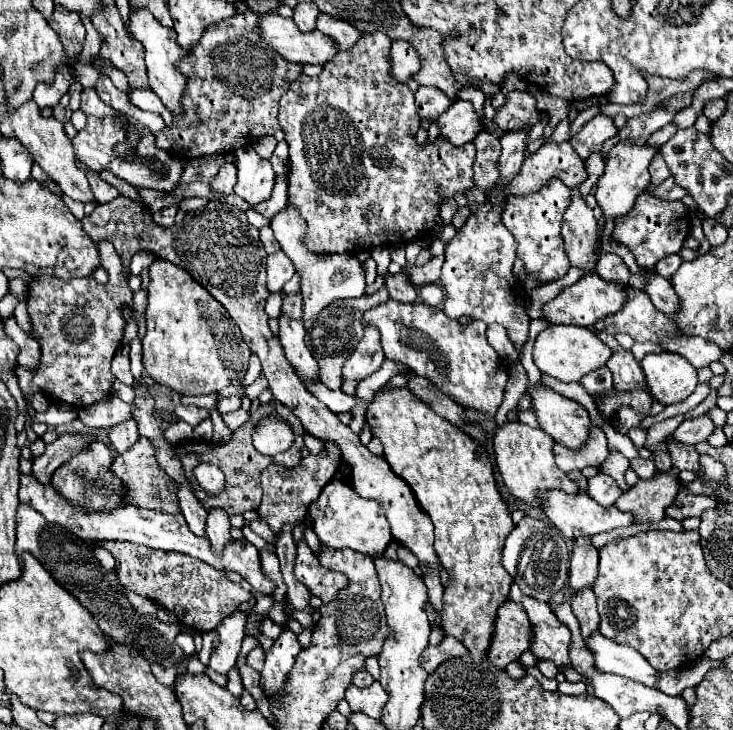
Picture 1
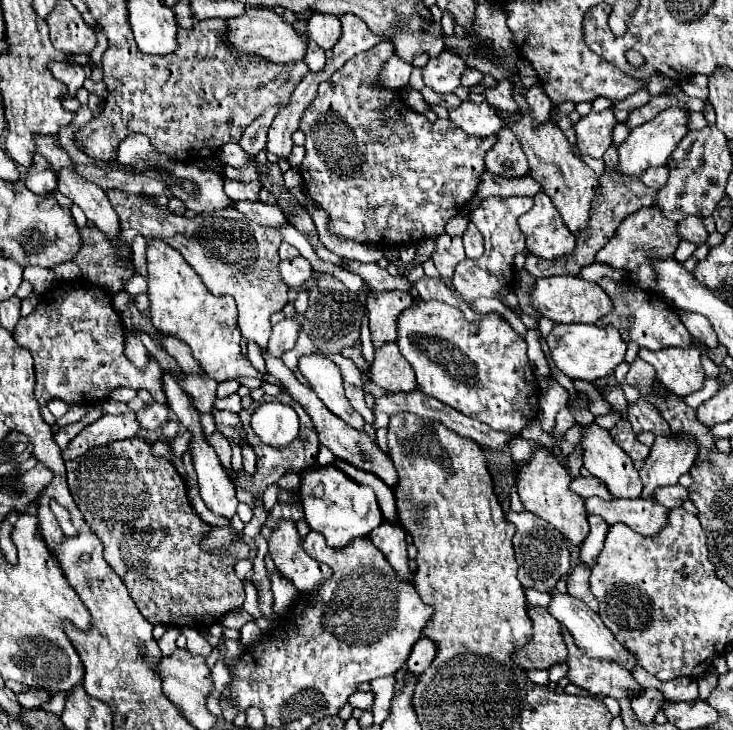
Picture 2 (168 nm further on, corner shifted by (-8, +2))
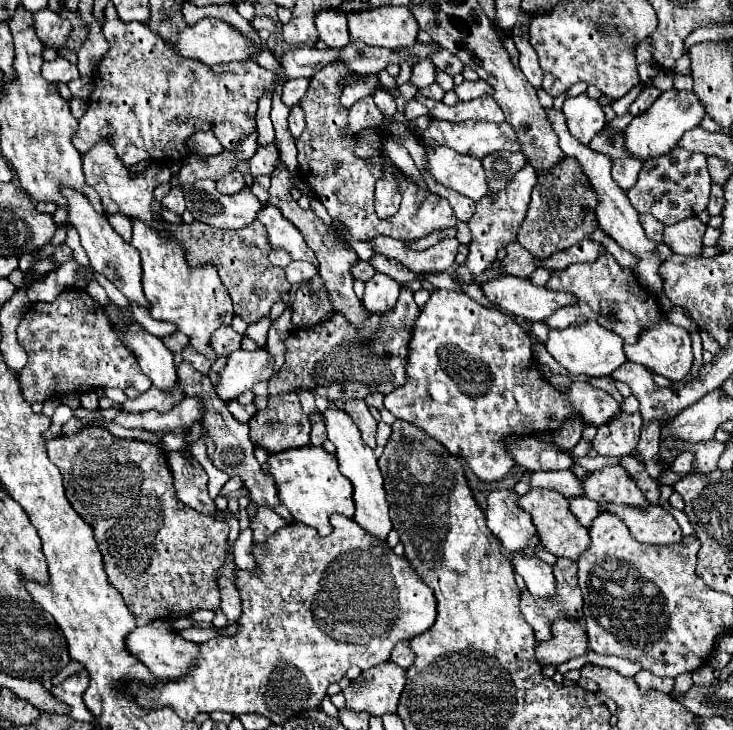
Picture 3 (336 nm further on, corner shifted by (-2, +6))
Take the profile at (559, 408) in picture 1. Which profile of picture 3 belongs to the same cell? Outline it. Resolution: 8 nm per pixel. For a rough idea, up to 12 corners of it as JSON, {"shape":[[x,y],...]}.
{"shape":[[622,465],[586,475],[596,503],[646,507],[648,501]]}

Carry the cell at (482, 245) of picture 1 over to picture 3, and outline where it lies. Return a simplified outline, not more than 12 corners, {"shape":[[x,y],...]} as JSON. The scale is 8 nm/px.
{"shape":[[526,165],[468,221],[470,255],[456,269],[474,283],[516,241],[536,171]]}

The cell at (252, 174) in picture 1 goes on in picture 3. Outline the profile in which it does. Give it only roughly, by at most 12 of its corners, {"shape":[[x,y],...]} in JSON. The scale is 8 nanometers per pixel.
{"shape":[[240,171],[216,181],[220,193],[238,193],[246,187]]}

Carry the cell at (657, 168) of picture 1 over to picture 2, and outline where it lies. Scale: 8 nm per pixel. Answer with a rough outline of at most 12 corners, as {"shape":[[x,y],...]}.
{"shape":[[666,167],[646,169],[638,177],[646,187],[660,189],[666,185],[668,169]]}

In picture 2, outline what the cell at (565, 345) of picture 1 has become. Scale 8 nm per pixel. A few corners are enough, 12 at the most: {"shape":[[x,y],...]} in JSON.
{"shape":[[554,325],[556,367],[594,381],[624,361],[614,327]]}

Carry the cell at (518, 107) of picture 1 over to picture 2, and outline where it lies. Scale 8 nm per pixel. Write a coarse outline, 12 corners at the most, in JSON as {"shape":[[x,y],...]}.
{"shape":[[498,81],[484,97],[502,115],[518,109],[510,81]]}

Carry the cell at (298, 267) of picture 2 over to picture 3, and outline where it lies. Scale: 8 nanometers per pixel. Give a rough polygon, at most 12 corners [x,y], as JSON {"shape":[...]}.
{"shape":[[292,261],[284,271],[292,285],[306,283],[318,273],[308,261]]}

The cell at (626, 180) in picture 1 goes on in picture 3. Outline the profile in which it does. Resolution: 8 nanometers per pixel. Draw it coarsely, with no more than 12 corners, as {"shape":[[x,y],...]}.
{"shape":[[664,91],[624,131],[626,153],[664,155],[704,107],[692,91]]}

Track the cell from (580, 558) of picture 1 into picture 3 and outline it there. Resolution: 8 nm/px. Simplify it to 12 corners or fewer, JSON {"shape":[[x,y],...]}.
{"shape":[[570,497],[570,511],[590,527],[600,507],[588,497]]}

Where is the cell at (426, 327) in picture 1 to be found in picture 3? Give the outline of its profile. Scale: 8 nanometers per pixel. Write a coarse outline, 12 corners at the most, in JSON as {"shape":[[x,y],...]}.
{"shape":[[436,289],[384,407],[488,483],[506,435],[620,411],[556,391],[520,325]]}

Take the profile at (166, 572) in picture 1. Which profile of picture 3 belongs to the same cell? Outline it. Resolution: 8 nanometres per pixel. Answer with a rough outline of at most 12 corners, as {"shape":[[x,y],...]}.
{"shape":[[50,439],[140,627],[220,607],[230,527],[158,445]]}

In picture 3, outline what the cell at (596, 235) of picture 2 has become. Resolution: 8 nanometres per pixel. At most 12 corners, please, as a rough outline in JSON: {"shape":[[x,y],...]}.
{"shape":[[578,161],[532,191],[518,243],[548,259],[596,231],[596,191]]}

